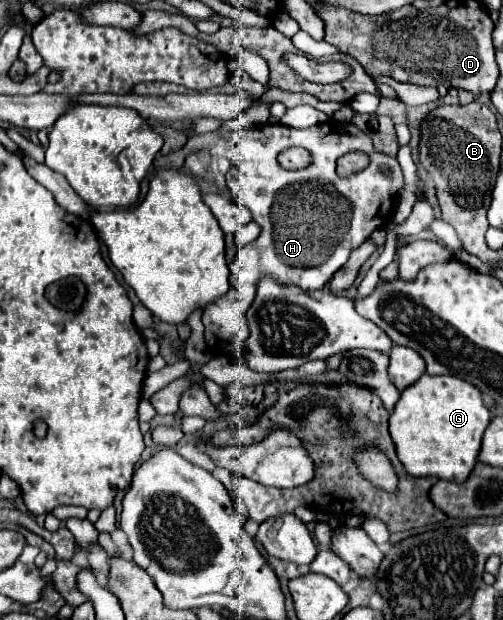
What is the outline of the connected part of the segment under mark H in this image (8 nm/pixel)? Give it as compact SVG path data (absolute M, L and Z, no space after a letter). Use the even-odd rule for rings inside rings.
M328 121L308 129L266 123L246 131L224 131L218 143L212 145L212 151L222 153L230 161L226 185L234 199L246 207L252 219L262 227L260 237L242 247L229 264L230 291L216 303L206 305L202 313L208 345L212 349L216 347L216 355L226 355L246 345L246 311L254 301L258 277L266 273L306 291L322 289L348 261L350 253L360 247L374 229L390 221L390 203L402 189L404 177L396 157L378 153L364 131L340 121ZM288 147L306 149L312 163L300 171L284 169L278 163L278 155ZM350 151L370 155L370 165L342 179L336 175L336 161Z

